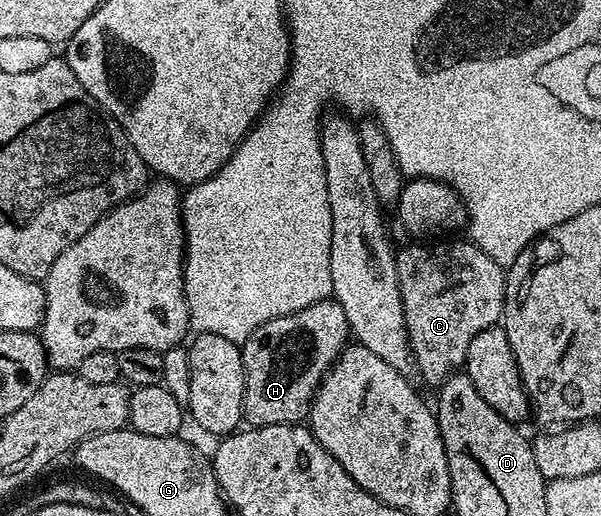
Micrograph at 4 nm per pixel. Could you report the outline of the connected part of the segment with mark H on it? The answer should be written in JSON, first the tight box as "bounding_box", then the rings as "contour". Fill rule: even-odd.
{"bounding_box":[240,300,350,428],"contour":[[[320,300],[295,314],[263,322],[240,345],[245,371],[244,419],[262,428],[276,424],[301,424],[308,417],[313,396],[329,368],[350,343],[347,314],[336,300]]]}

